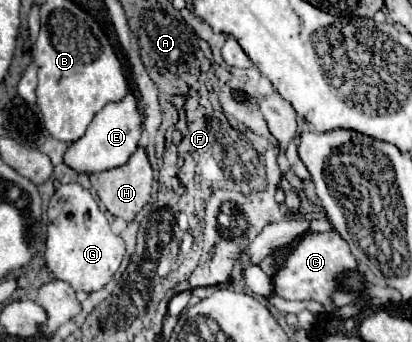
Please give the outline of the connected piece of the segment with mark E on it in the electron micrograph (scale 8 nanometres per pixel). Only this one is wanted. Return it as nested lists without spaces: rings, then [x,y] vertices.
[[[128,94],[120,102],[106,104],[90,122],[86,134],[72,142],[64,154],[64,164],[70,166],[78,174],[98,174],[110,168],[118,168],[128,162],[128,158],[138,148],[138,140],[142,134],[144,116],[138,110],[138,100],[134,94]]]

